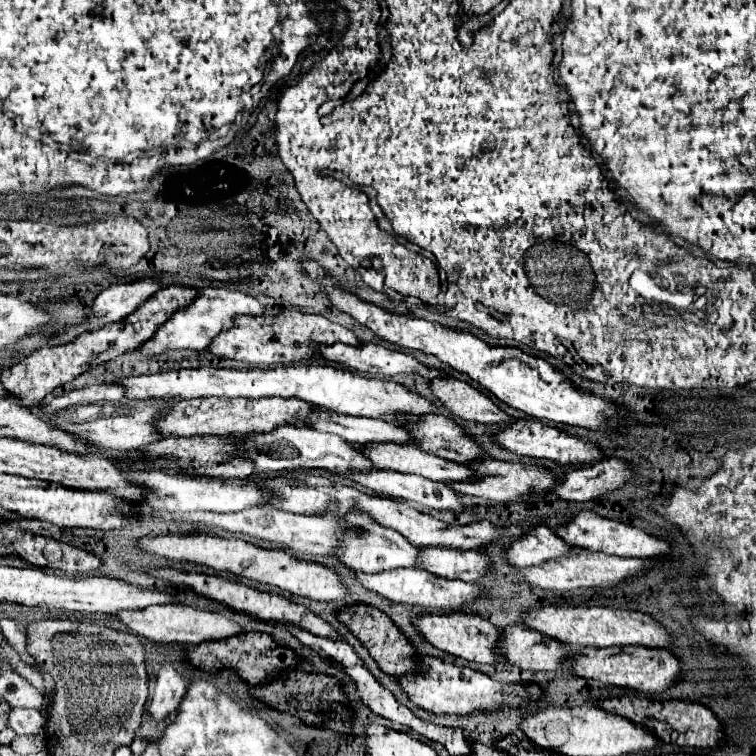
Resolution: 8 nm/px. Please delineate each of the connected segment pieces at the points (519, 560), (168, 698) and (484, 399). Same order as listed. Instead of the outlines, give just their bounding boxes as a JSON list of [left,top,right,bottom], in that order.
[[509,525,577,567],[149,661,187,721],[431,377,515,425]]

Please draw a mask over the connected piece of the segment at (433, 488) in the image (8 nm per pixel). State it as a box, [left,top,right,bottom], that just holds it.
[347,469,467,515]

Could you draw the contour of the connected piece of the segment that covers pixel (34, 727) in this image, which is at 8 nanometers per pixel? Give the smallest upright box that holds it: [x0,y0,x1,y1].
[9,709,47,735]

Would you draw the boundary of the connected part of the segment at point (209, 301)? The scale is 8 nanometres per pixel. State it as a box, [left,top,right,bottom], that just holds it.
[141,287,265,355]

